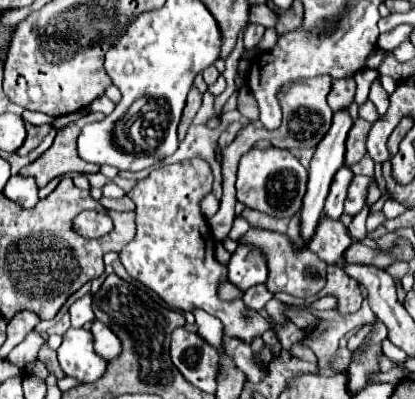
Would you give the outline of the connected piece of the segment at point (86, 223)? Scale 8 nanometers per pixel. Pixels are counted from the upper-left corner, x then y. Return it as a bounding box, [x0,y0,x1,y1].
[73,211,113,239]

